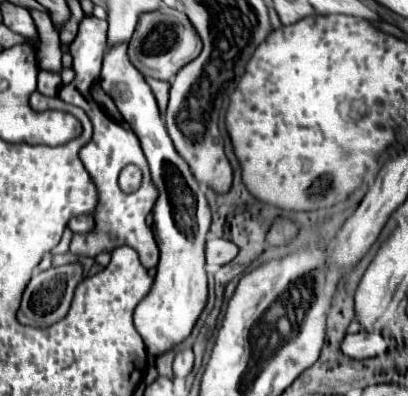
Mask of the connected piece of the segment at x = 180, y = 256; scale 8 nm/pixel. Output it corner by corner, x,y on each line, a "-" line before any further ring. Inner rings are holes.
115,45
103,59
103,69
101,69
101,77
99,77
99,85
101,89
113,99
113,103
117,105
119,113
123,115
123,119
129,123
129,127
133,129
133,133
137,135
137,139
141,141
141,149
147,157
149,169
151,169
151,179
153,185
159,191
159,197
153,205
153,235
155,241
159,245
161,257
159,257
159,265
157,265
157,275
155,275
155,287
151,287
149,295
137,305
135,309
135,327
139,331
139,335
145,341
145,347
151,355
163,355
165,351
169,351
171,347
175,347
177,343
181,343
193,329
197,317
201,315
205,301
207,301
207,275
205,275
205,237
207,231
211,227
211,207
209,201
205,197
205,189
201,189
199,181
195,181
195,177
191,177
191,169
189,165
183,161
183,157
179,157
167,127
163,123
159,105
155,101
155,95
151,93
151,87
147,85
147,81
143,79
143,75
131,65
129,57
127,57
127,45

